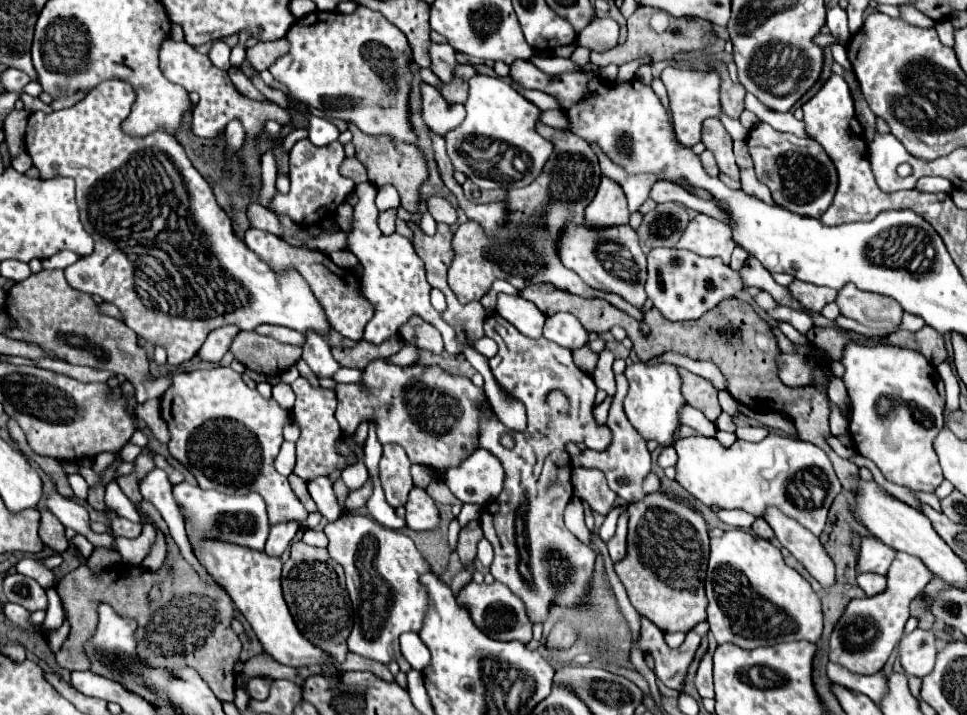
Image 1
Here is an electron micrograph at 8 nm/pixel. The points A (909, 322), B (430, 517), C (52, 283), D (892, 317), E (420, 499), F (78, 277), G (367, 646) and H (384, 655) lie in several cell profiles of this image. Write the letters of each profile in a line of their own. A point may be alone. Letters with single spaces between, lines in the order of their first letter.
A
B E
C
D
F
G H

